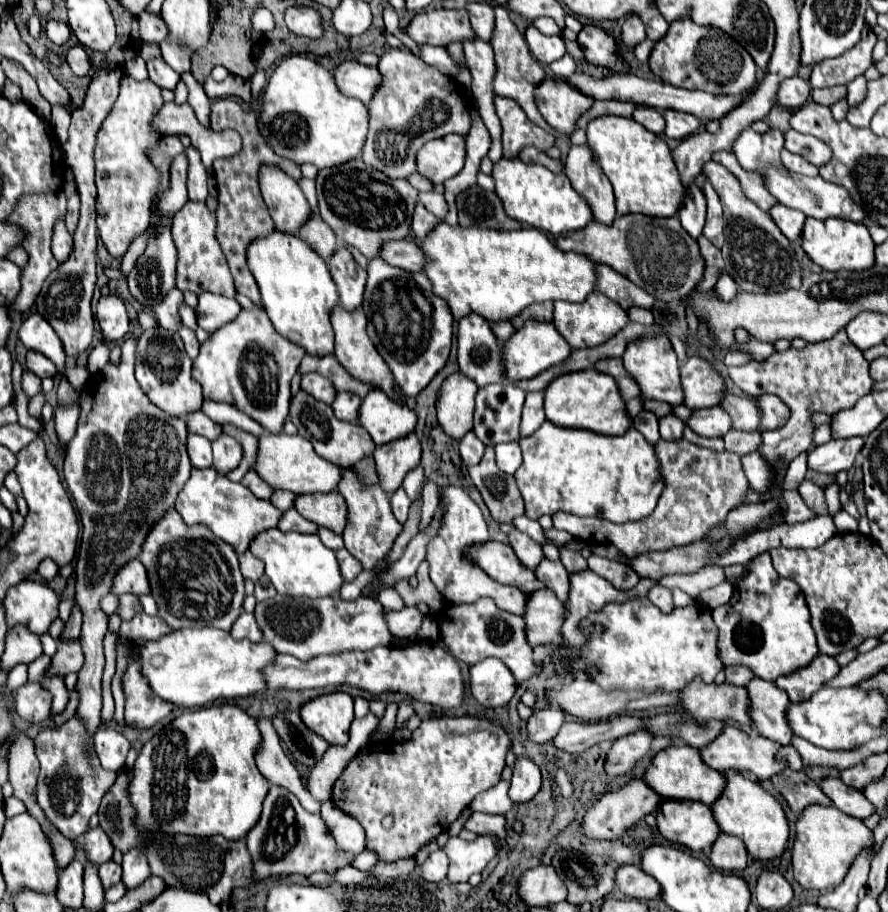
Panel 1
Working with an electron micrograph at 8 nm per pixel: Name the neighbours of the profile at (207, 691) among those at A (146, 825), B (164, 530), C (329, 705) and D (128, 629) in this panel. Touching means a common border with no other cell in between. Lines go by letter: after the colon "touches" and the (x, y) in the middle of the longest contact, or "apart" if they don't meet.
A: touches (209, 704)
B: touches (202, 627)
C: apart
D: touches (159, 638)

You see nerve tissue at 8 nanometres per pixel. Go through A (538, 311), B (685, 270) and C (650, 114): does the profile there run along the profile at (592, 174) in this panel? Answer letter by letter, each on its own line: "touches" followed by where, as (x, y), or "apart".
A: apart
B: touches (605, 222)
C: apart

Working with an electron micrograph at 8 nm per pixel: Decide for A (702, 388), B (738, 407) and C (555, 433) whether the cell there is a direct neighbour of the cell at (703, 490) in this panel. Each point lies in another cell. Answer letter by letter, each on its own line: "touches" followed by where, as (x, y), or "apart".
A: apart
B: apart
C: touches (628, 521)

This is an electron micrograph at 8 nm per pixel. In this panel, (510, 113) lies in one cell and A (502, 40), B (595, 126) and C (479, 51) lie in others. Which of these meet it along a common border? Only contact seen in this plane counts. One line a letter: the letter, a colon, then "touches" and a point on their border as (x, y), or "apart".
A: touches (526, 113)
B: apart
C: touches (500, 125)

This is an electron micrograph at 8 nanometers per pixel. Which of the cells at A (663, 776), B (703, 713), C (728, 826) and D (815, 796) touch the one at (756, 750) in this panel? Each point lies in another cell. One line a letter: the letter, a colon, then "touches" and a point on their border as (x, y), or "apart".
A: touches (707, 764)
B: touches (739, 725)
C: touches (732, 769)
D: touches (778, 773)

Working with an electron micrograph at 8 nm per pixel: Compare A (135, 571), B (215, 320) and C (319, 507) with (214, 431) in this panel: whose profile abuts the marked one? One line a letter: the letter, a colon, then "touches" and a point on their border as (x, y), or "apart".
A: apart
B: apart
C: apart

